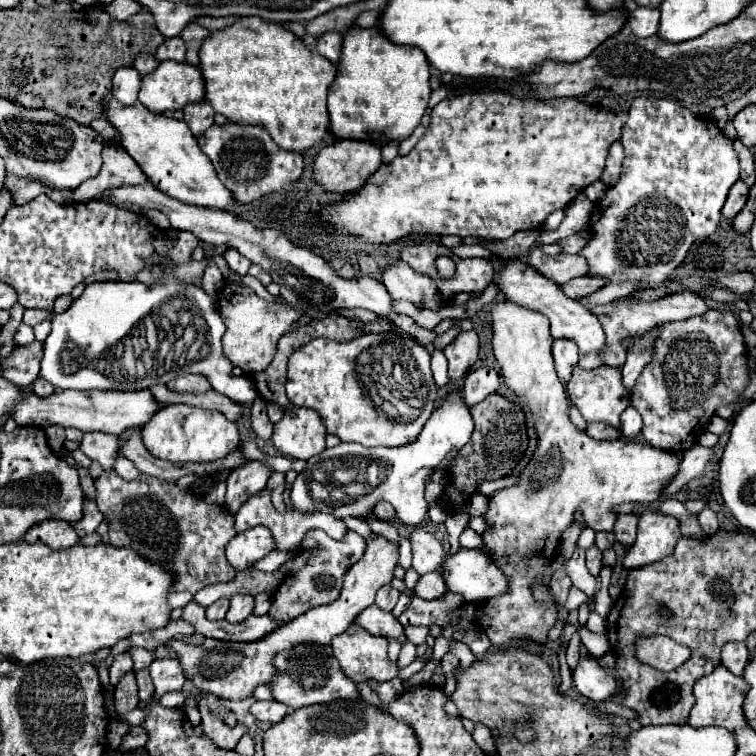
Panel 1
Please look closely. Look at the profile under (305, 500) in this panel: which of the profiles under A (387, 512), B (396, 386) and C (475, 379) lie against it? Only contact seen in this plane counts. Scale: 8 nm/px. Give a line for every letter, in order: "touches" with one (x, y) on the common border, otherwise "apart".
A: touches (387, 503)
B: touches (392, 446)
C: touches (463, 400)

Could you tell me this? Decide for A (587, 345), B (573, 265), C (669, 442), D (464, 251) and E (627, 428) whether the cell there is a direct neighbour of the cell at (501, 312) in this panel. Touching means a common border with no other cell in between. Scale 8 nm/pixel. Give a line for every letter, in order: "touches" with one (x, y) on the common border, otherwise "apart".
A: touches (534, 311)
B: apart
C: touches (659, 448)
D: apart
E: touches (629, 439)

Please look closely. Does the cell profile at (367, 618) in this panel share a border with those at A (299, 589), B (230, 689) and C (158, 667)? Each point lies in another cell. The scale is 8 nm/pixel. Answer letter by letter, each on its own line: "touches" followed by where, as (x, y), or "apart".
A: apart
B: touches (361, 611)
C: apart

